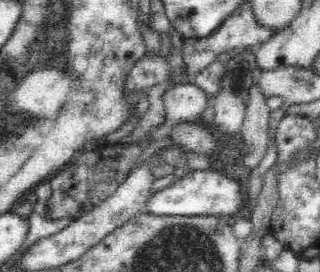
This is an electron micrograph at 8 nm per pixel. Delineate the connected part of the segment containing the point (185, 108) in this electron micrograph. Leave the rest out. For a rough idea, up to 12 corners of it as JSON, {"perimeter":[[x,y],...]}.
{"perimeter":[[193,83],[168,88],[161,139],[178,123],[196,120],[211,95]]}

